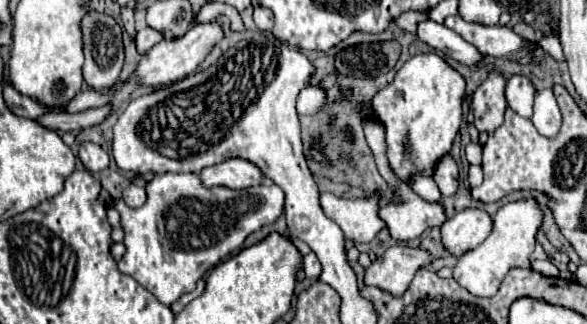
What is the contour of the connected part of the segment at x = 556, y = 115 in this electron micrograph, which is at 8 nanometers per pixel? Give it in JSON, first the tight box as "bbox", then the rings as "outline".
{"bbox":[531,89,561,137],"outline":[[[543,89],[535,95],[531,121],[533,121],[535,129],[545,137],[555,137],[559,133],[561,111],[557,109],[557,101],[555,101],[551,89]]]}

